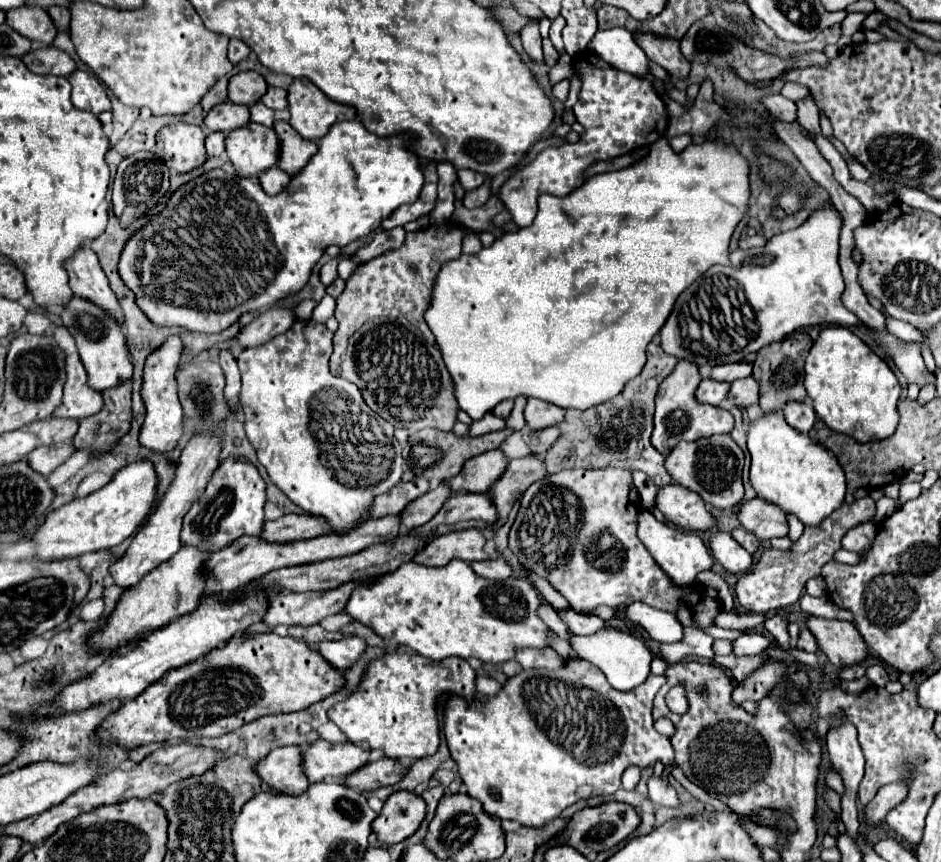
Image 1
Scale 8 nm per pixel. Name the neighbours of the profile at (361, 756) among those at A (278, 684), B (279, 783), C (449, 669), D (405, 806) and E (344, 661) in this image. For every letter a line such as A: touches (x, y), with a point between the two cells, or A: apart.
A: apart
B: touches (301, 764)
C: touches (360, 744)
D: apart
E: apart

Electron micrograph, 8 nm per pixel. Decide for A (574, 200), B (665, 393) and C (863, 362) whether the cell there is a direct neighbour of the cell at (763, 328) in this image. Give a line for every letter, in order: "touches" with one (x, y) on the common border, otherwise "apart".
A: touches (666, 319)
B: touches (690, 362)
C: touches (838, 324)

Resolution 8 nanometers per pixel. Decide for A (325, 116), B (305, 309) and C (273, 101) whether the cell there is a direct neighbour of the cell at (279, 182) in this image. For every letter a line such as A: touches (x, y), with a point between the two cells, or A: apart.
A: apart
B: apart
C: apart

